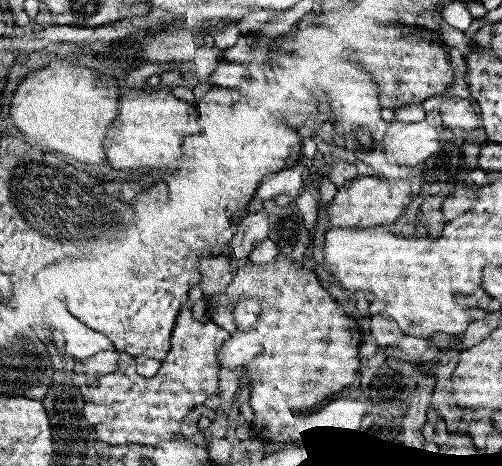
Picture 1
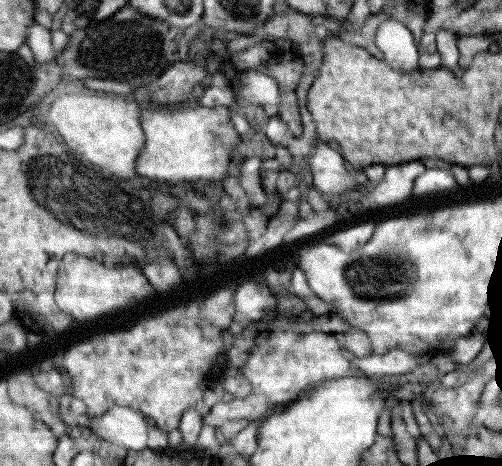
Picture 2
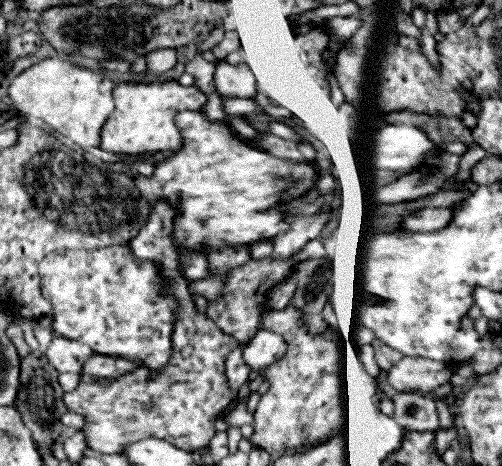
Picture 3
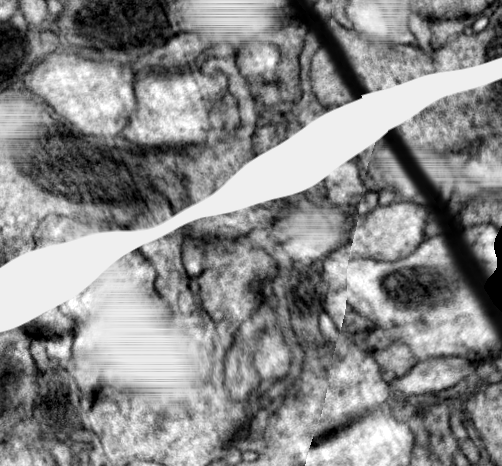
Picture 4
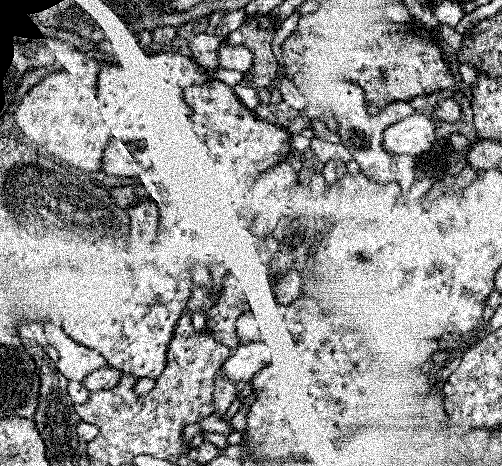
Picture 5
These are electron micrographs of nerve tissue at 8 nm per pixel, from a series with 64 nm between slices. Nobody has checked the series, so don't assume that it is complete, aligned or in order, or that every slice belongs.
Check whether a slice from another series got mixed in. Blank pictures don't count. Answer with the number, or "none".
none

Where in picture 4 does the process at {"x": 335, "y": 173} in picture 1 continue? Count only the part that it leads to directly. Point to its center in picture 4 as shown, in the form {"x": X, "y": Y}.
{"x": 369, "y": 203}

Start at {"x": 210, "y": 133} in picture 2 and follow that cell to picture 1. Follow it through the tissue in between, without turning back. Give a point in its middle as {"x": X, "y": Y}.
{"x": 149, "y": 129}

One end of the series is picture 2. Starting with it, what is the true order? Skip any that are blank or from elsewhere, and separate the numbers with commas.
2, 4, 3, 5, 1

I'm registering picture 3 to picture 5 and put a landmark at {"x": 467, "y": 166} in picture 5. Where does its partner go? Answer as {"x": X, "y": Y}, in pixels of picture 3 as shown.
{"x": 470, "y": 180}

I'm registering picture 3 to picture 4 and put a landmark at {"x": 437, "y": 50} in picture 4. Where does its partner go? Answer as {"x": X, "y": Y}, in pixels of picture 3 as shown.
{"x": 439, "y": 41}

